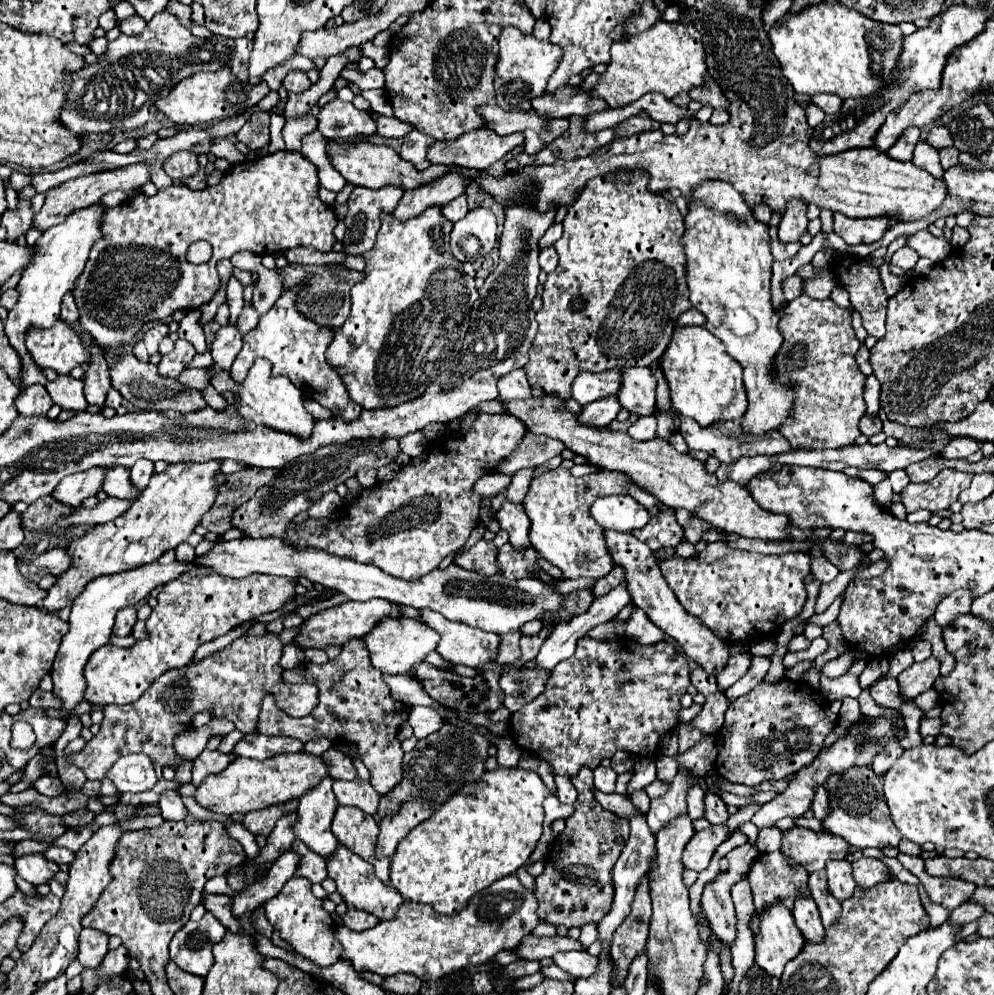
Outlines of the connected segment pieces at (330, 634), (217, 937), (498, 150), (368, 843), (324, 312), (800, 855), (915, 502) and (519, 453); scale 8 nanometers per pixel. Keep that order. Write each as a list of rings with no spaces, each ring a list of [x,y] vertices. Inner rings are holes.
[[[368,600],[368,602],[344,602],[340,606],[322,610],[314,616],[310,616],[304,624],[300,634],[294,638],[294,644],[298,648],[324,648],[326,644],[346,644],[352,638],[364,638],[376,624],[380,624],[382,618],[402,618],[402,606],[392,604],[390,600]]]
[[[206,912],[200,922],[182,926],[170,942],[170,958],[186,972],[206,976],[214,964],[212,946],[222,940],[226,928]]]
[[[480,128],[466,132],[456,142],[436,142],[434,148],[428,150],[428,160],[430,164],[460,164],[462,168],[486,170],[522,142],[524,134],[520,132],[498,136],[494,130]]]
[[[338,806],[332,820],[332,832],[340,840],[340,844],[350,848],[364,860],[372,858],[372,848],[376,846],[378,836],[378,824],[374,816],[354,806]]]
[[[288,264],[278,272],[282,274],[286,288],[292,288],[294,284],[300,284],[302,280],[308,278],[310,284],[304,290],[304,296],[300,298],[300,312],[304,312],[304,316],[312,320],[318,320],[320,324],[330,324],[328,328],[332,330],[340,328],[350,314],[350,288],[366,278],[364,272],[356,272],[356,270],[336,274],[336,272],[328,272],[328,268],[324,266],[298,266],[298,264]]]
[[[790,828],[784,832],[782,852],[794,864],[802,864],[808,872],[822,870],[832,858],[846,858],[850,844],[830,832],[812,832],[806,828]]]
[[[942,470],[934,480],[922,484],[908,484],[902,490],[902,504],[906,512],[916,512],[920,508],[930,512],[946,510],[956,502],[958,494],[968,488],[972,474],[958,470]]]
[[[527,431],[511,457],[501,461],[494,471],[514,474],[520,469],[537,467],[548,462],[550,458],[562,454],[564,448],[566,446],[560,440],[552,440],[548,436],[536,435]]]

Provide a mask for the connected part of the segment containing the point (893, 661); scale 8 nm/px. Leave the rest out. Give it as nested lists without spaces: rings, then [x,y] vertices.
[[[902,649],[898,650],[898,652],[890,658],[889,662],[890,669],[887,676],[897,678],[902,671],[914,663],[914,659],[909,649]]]

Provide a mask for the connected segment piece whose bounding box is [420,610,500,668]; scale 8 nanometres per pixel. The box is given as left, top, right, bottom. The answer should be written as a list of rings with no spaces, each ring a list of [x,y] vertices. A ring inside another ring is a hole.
[[[420,612],[422,622],[426,622],[432,630],[440,634],[440,644],[436,650],[444,660],[464,664],[470,668],[480,668],[484,664],[494,662],[494,658],[498,656],[500,636],[466,624],[450,622],[448,618],[436,612]]]

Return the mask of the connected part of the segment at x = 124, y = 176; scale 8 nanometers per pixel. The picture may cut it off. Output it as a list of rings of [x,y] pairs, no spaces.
[[[132,164],[132,166],[124,166],[124,168],[116,168],[116,170],[104,170],[104,172],[96,172],[96,174],[88,174],[88,176],[80,176],[76,180],[70,180],[66,184],[60,184],[58,188],[52,188],[46,194],[46,202],[42,206],[42,210],[34,216],[34,226],[38,230],[48,230],[54,224],[60,224],[66,220],[68,214],[72,214],[74,210],[80,210],[84,206],[92,206],[96,202],[100,202],[100,198],[112,190],[122,190],[122,192],[132,192],[142,188],[146,182],[150,182],[150,172],[148,172],[148,164]]]

